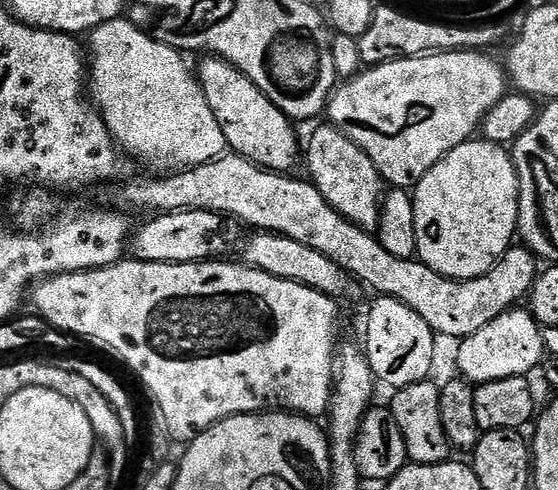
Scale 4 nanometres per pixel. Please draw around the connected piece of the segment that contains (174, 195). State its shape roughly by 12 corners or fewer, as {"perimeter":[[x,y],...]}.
{"perimeter":[[226,153],[110,193],[126,217],[210,211],[331,257],[460,341],[532,291],[514,245],[477,279],[392,256],[308,178]]}

